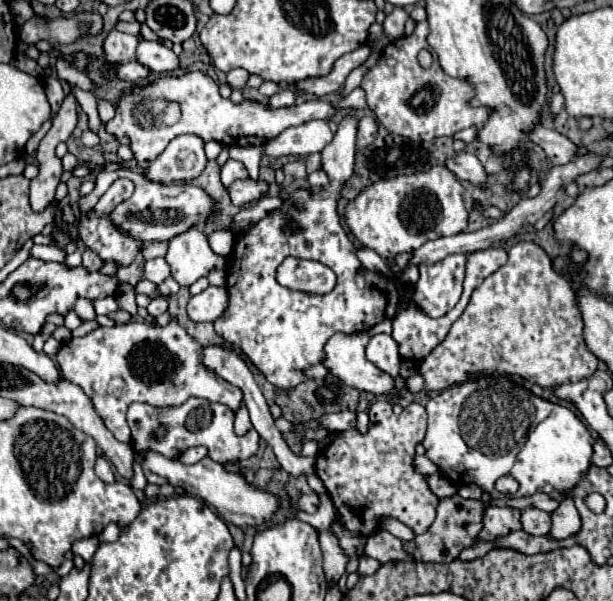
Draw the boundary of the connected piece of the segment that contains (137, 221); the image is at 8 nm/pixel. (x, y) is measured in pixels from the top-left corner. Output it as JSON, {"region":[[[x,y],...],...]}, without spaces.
{"region":[[[118,168],[114,172],[102,170],[96,176],[94,190],[88,196],[80,198],[80,202],[78,202],[80,214],[86,214],[88,210],[92,210],[92,206],[98,202],[98,198],[108,190],[108,186],[116,178],[132,180],[134,182],[134,194],[116,206],[116,210],[110,214],[110,220],[116,222],[118,226],[122,226],[122,230],[134,234],[142,242],[152,242],[152,240],[166,240],[168,242],[170,238],[190,230],[190,226],[206,224],[206,222],[212,222],[216,218],[216,200],[212,196],[208,196],[200,186],[150,182],[142,172],[132,172],[130,168]]]}

